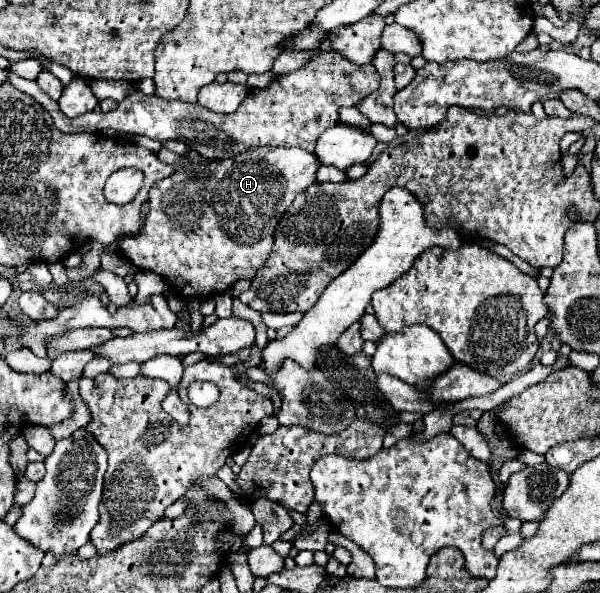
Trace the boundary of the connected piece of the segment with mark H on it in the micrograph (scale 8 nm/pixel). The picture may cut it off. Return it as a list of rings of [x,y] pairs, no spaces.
[[[260,146],[226,160],[204,160],[196,150],[190,150],[172,176],[158,180],[150,188],[150,212],[144,218],[144,226],[136,236],[124,236],[120,240],[120,252],[134,266],[170,278],[176,292],[186,296],[220,294],[236,280],[252,278],[266,262],[274,244],[276,224],[296,194],[316,182],[318,168],[320,164],[316,164],[312,152],[286,146]]]

